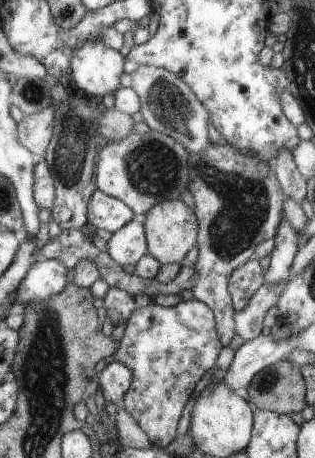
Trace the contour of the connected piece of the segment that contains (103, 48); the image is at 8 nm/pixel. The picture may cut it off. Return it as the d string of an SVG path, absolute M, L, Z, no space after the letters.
M102 40L87 42L73 56L72 75L79 88L89 95L105 97L121 87L119 78L124 71L124 57Z

